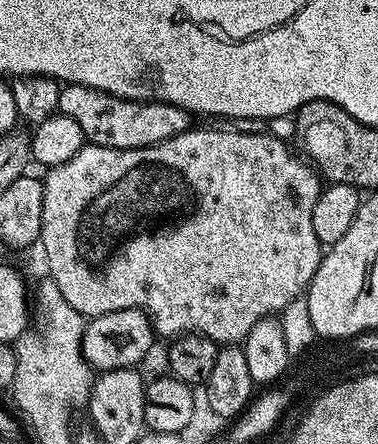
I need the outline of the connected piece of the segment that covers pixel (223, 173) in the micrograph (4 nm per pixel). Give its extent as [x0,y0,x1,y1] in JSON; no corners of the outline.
[40,129,324,345]

